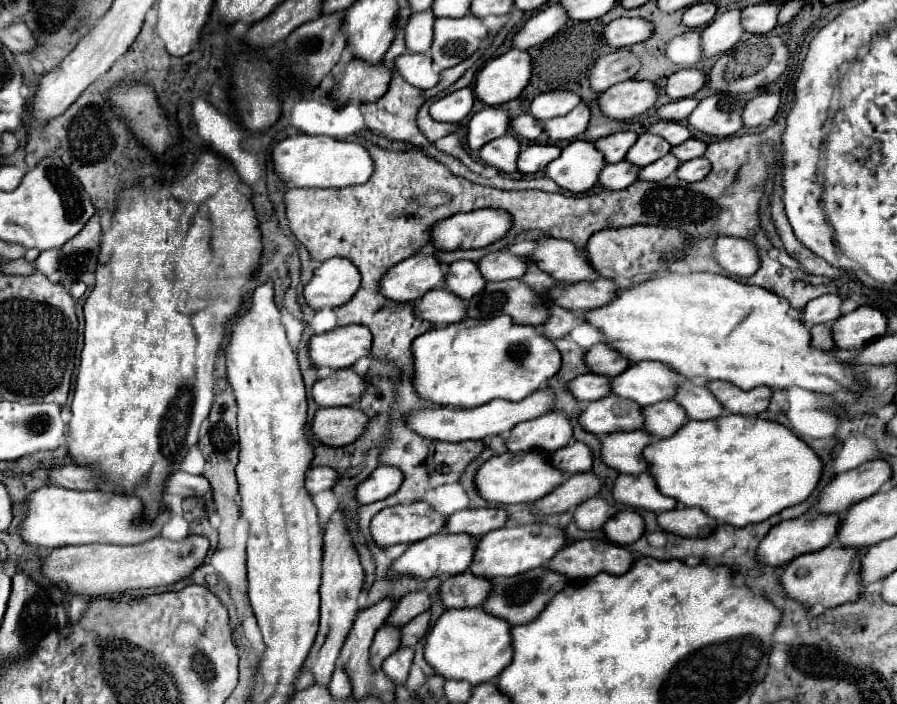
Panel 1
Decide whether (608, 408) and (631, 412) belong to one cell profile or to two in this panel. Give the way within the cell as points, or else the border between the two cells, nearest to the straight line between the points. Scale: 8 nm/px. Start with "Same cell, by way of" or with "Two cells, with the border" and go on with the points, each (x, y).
Same cell, by way of (610, 401)

